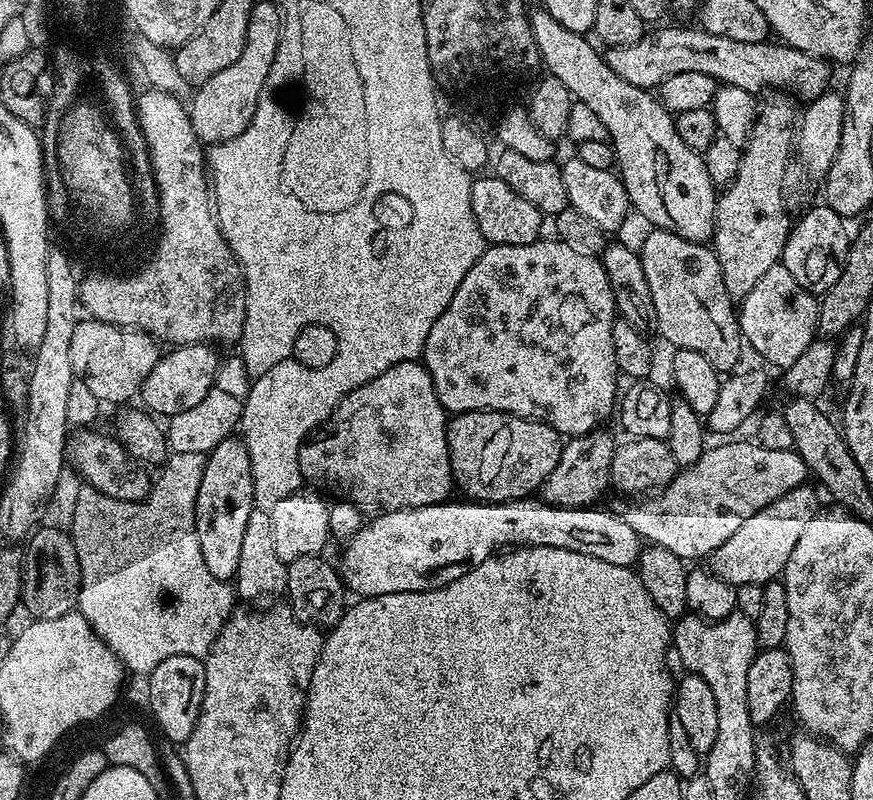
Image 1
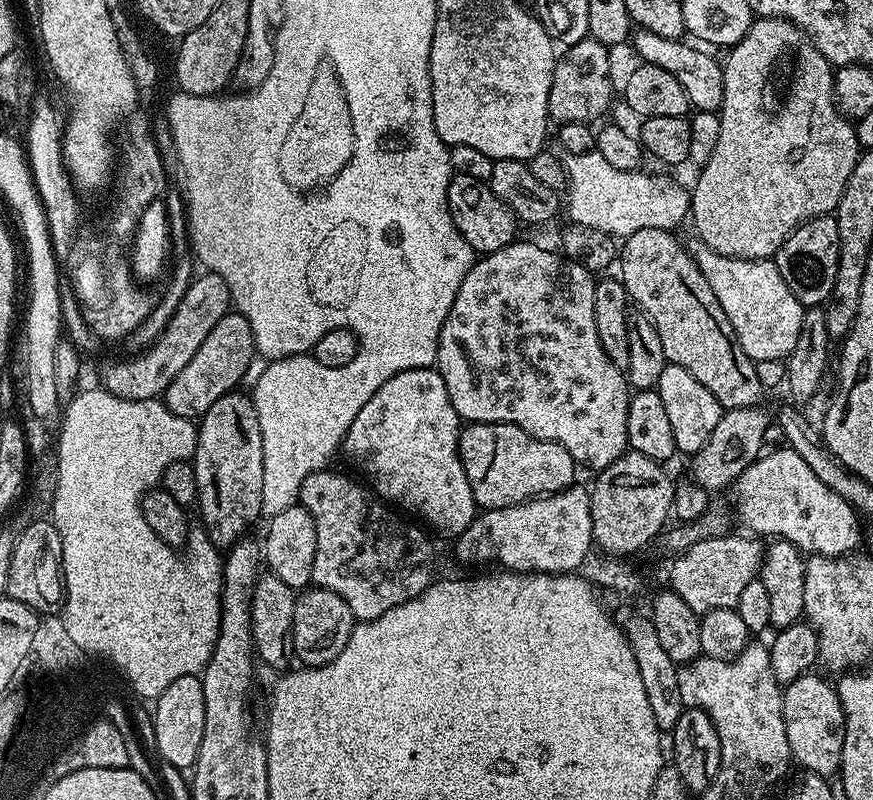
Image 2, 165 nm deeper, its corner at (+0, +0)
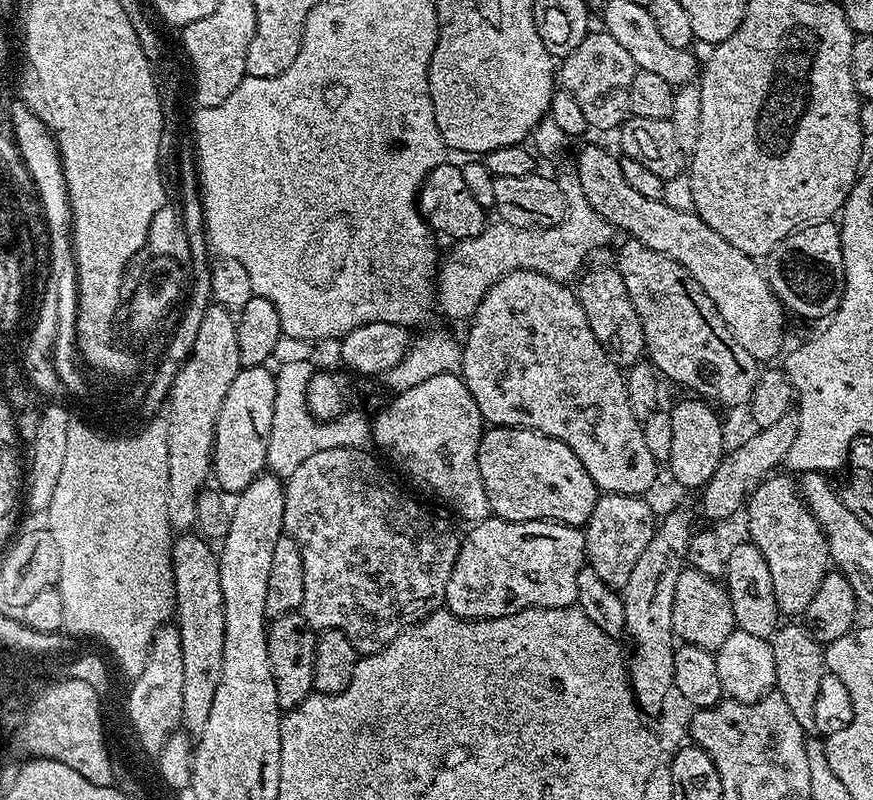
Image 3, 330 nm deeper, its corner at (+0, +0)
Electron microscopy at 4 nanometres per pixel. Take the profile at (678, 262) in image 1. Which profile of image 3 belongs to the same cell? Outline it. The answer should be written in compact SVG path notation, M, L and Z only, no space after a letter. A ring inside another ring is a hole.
M637 240L625 241L615 253L614 267L622 274L626 294L630 294L634 310L638 310L647 359L665 381L673 380L713 405L740 408L744 404L745 407L758 387L758 361L746 354L738 338L730 334L730 326L722 322L718 306L710 302L706 290L674 258L658 254L658 250L650 250L650 246Z

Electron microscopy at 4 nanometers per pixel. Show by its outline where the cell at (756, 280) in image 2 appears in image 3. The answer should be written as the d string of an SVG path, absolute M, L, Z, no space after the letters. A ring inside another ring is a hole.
M588 144L580 152L574 171L580 179L585 198L591 206L613 229L620 228L631 239L650 246L650 250L658 250L658 254L666 254L678 262L706 290L710 302L718 306L718 314L722 314L722 322L730 326L730 334L738 338L738 342L758 362L772 360L781 355L780 347L784 344L784 316L786 309L774 290L768 285L768 278L763 267L760 268L753 257L742 254L722 238L722 234L714 234L706 222L697 216L695 211L676 210L664 204L662 200L651 200L638 190L633 190L622 176L620 160L612 157L604 148L596 144Z

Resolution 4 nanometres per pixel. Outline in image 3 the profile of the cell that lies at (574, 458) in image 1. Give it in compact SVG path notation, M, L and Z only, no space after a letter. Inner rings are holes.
M477 520L467 533L463 533L458 550L458 558L454 558L454 570L450 570L450 582L446 582L444 608L463 620L493 620L520 612L523 608L570 608L576 604L578 594L578 574L586 567L584 555L584 533L575 524L560 524L556 520L531 520L530 522L510 522L509 520Z

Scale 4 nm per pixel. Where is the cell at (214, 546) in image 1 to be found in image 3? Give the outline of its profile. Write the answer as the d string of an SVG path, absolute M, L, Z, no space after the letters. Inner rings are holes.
M265 365L241 367L226 398L218 410L214 442L212 443L212 476L225 492L246 490L254 478L265 471L268 462L268 443L274 426L274 390L276 378Z

